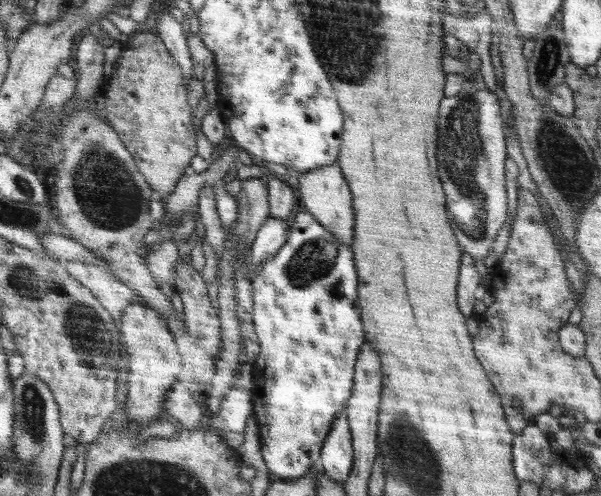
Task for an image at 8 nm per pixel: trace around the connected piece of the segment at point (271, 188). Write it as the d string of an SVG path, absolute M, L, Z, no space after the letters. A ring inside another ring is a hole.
M267 172L264 179L268 187L270 215L273 218L286 220L294 209L294 206L299 205L295 193L287 186L287 183L283 181L282 177Z

